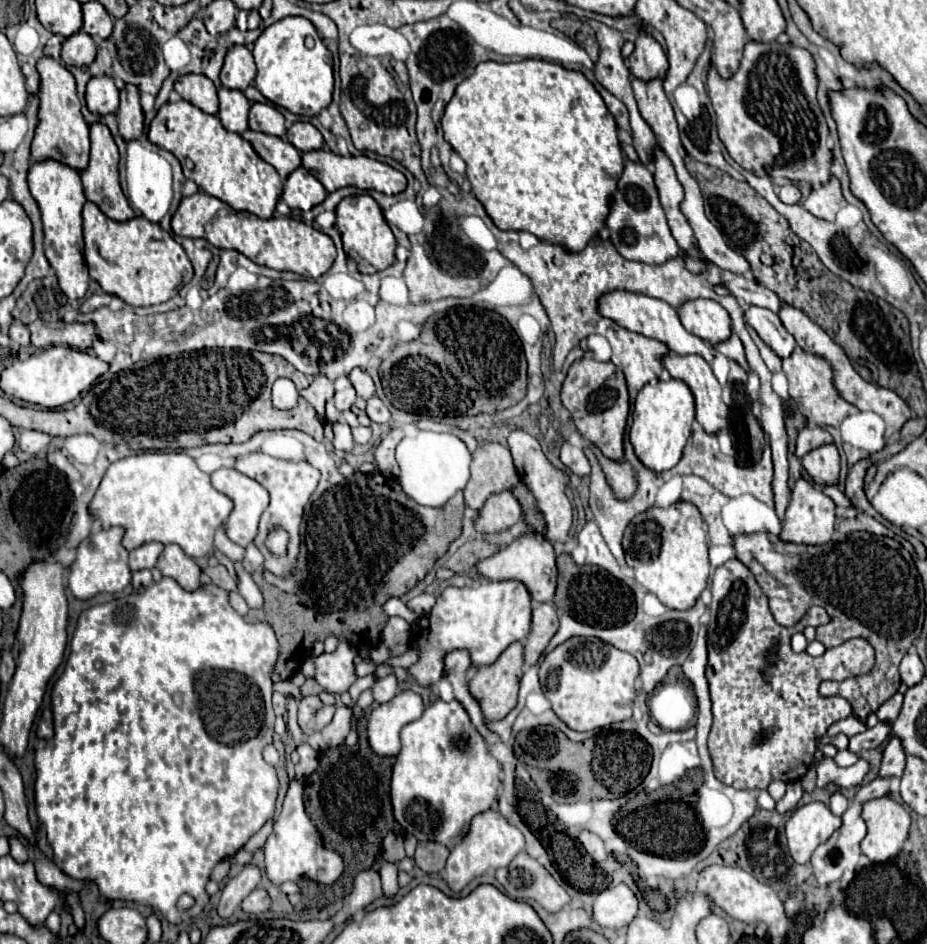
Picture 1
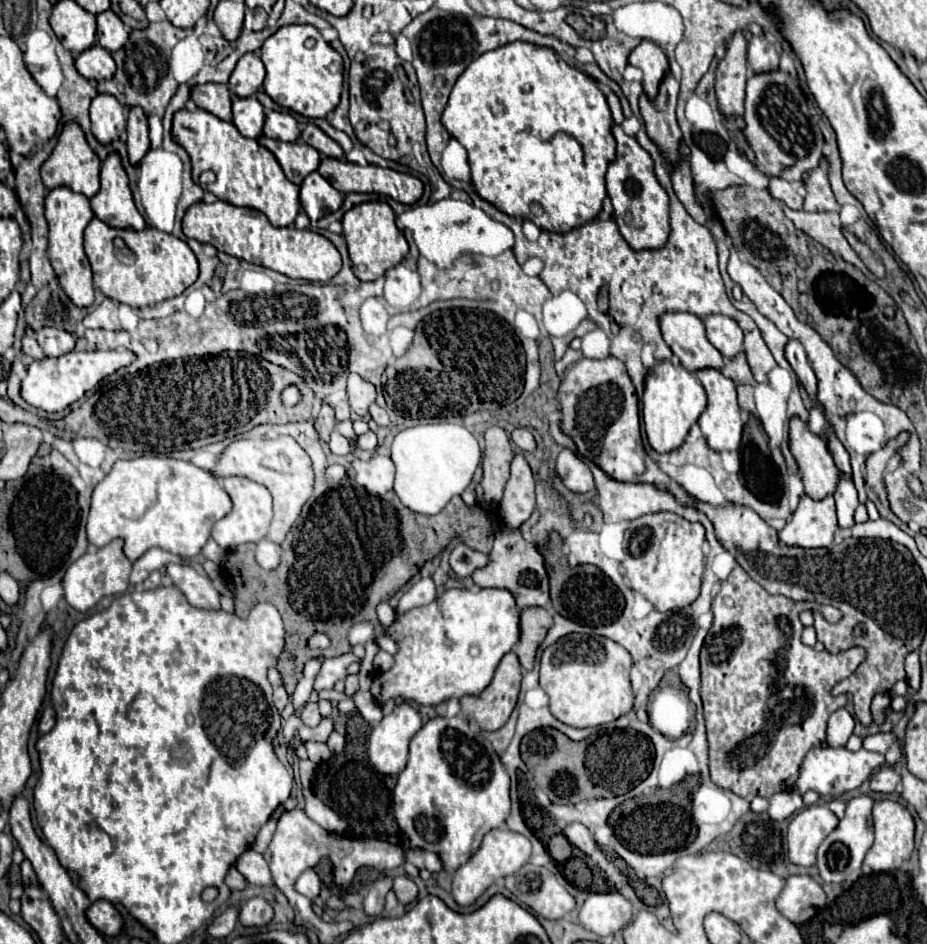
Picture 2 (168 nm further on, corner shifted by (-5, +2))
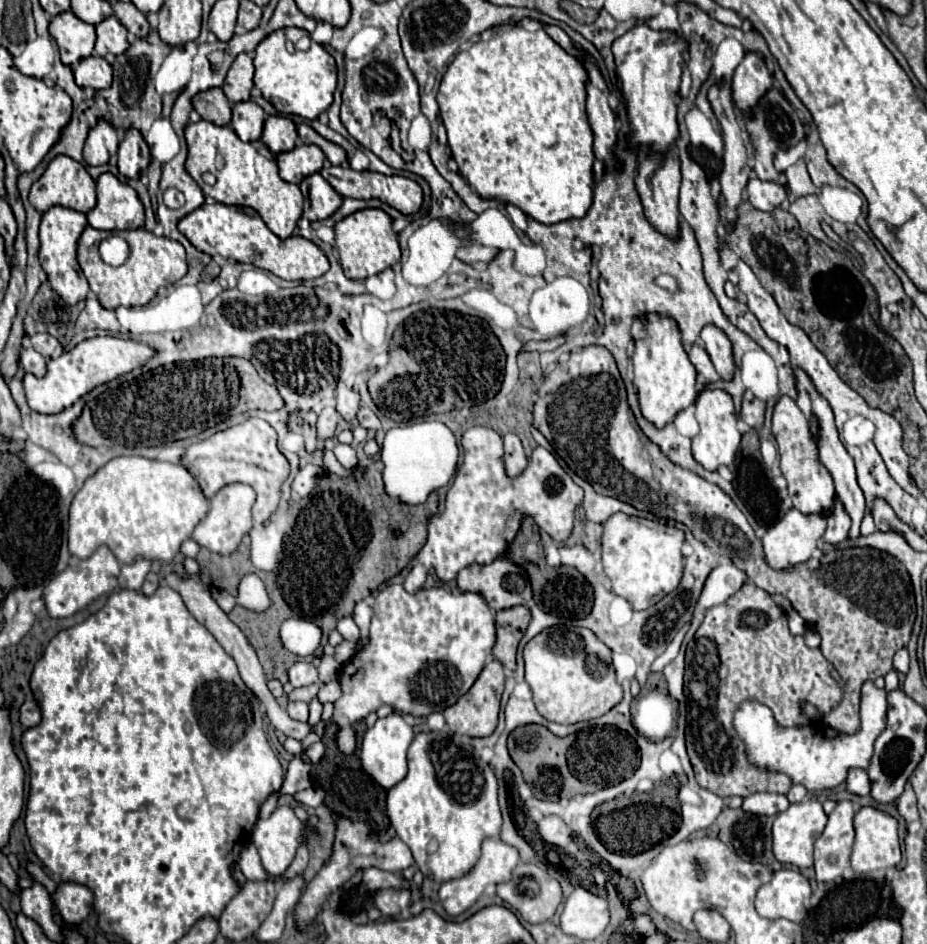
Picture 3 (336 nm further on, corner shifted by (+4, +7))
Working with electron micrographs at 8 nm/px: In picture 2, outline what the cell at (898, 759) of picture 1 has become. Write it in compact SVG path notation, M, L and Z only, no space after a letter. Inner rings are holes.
M882 766L880 772L876 772L870 780L870 790L874 792L884 792L884 794L890 794L896 790L900 782L900 774L896 772L894 766Z

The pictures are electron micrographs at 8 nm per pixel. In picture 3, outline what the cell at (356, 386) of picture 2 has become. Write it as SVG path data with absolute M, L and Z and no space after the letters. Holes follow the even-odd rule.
M345 383L337 385L337 411L345 421L353 421L359 411L359 393L345 387Z

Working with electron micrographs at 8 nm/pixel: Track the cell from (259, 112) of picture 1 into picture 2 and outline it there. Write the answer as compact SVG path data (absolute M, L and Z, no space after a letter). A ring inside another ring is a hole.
M270 110L264 120L264 136L276 138L282 142L294 142L300 136L298 122L288 112Z

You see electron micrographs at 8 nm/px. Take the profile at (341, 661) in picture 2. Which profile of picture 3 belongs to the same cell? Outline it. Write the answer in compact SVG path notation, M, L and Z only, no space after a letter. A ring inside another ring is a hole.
M297 661L291 665L289 669L289 683L293 687L305 687L305 685L311 685L311 683L317 683L319 677L317 677L317 667L307 663L307 661Z

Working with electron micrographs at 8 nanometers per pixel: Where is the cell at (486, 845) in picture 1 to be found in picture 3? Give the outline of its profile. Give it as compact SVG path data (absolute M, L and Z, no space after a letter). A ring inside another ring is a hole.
M487 839L483 841L483 847L481 847L481 857L479 857L479 863L475 865L475 869L471 873L467 873L465 877L461 879L453 879L453 881L447 881L441 885L439 889L439 901L443 905L443 909L451 915L451 917L457 917L461 915L463 911L467 911L483 893L483 889L489 885L489 883L507 883L511 879L511 873L515 869L519 861L519 853L517 849L511 849L511 845L503 843L501 839Z

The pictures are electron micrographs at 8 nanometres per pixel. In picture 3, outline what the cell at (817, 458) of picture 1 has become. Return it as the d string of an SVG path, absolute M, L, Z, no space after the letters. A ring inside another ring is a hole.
M839 499L835 501L835 509L831 511L831 517L827 517L827 531L823 535L823 541L829 545L837 545L849 535L849 517L843 513L843 505L839 505Z

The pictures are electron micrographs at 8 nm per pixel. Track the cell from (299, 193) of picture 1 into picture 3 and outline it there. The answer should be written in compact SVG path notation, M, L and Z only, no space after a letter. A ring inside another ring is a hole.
M319 173L305 177L301 191L305 197L303 217L307 217L309 221L323 221L331 217L343 203L343 197L335 193L335 189Z

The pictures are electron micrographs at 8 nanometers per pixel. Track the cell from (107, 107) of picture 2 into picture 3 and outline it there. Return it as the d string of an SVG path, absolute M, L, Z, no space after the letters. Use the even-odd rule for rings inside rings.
M99 121L95 129L91 129L91 137L87 137L87 145L83 149L83 159L87 165L105 165L111 157L117 155L119 135L107 121Z

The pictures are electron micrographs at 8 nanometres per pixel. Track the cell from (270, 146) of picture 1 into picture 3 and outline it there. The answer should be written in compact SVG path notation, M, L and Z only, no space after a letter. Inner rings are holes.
M299 145L291 153L279 153L279 175L287 183L299 185L305 177L319 173L325 163L325 155L317 145Z

